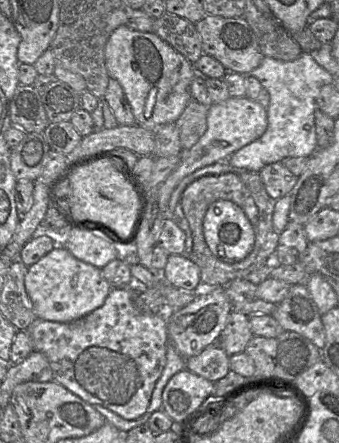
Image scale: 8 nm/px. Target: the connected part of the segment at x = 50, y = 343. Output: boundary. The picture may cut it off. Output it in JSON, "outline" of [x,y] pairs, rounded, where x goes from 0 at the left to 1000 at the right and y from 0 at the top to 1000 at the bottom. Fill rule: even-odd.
{"outline":[[[330,650],[298,693],[221,725],[174,729],[109,718],[77,747],[100,790],[139,806],[156,858],[251,907],[301,914],[372,948],[404,946],[434,928],[454,871],[490,824],[496,743],[472,711],[422,707],[401,693],[386,650]]]}

